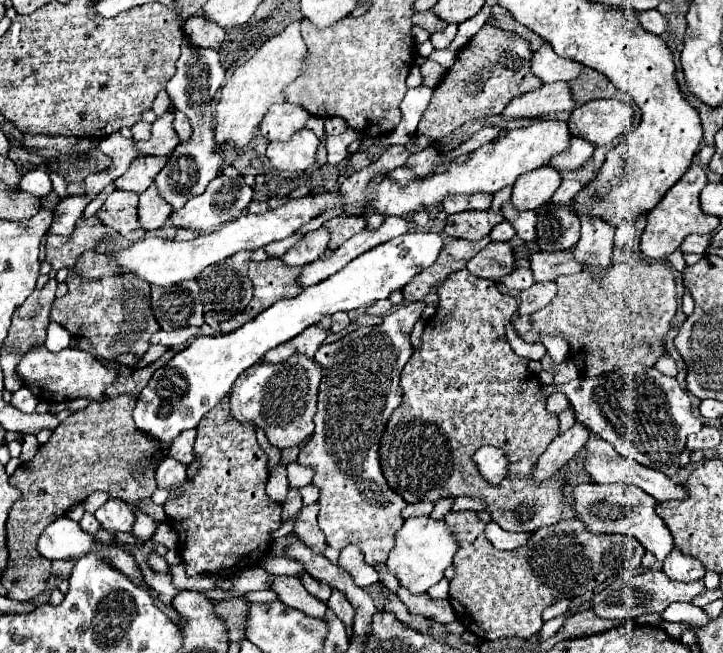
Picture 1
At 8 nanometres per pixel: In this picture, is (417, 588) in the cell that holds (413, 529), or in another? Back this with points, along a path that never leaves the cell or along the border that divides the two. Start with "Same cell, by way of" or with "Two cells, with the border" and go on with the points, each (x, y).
Same cell, by way of (414, 559)

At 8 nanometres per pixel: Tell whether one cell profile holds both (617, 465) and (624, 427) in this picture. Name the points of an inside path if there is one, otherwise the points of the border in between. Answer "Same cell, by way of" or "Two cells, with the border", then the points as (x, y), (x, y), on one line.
Two cells, with the border (591, 433), (598, 434), (598, 436), (600, 436), (602, 440), (609, 442), (622, 456), (624, 456), (624, 458), (628, 458)

